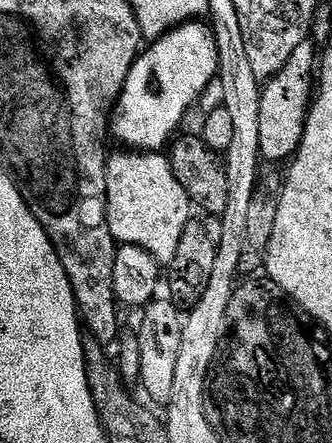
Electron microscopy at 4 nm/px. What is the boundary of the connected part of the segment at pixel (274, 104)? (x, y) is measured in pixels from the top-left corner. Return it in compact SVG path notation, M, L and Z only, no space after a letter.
M307 40L292 52L284 68L276 72L262 86L260 96L260 152L265 161L282 162L293 159L304 136L306 113L310 110L312 95L316 89L316 50L313 41Z

